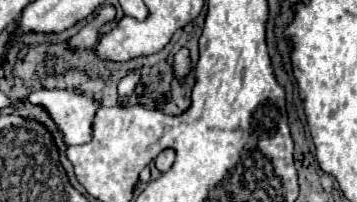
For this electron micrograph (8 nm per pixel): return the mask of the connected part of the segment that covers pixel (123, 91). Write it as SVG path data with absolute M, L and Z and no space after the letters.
M130 73L130 75L126 75L126 77L120 81L120 85L118 85L118 97L120 97L120 99L126 99L126 97L132 93L134 83L136 83L138 79L140 79L138 73Z

